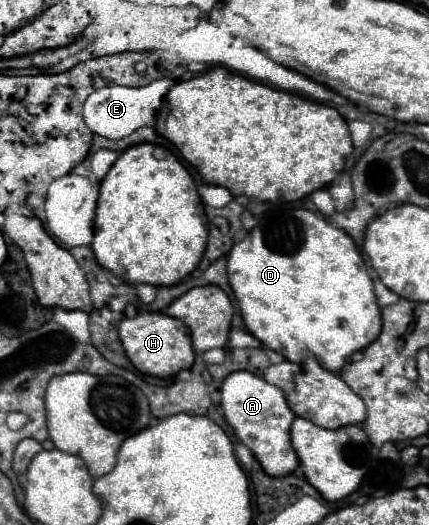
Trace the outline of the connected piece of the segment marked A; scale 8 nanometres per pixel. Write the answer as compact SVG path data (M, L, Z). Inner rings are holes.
M233 371L221 385L221 407L235 435L247 445L271 477L283 477L299 467L297 453L291 447L289 429L295 413L285 401L285 393L249 371Z

